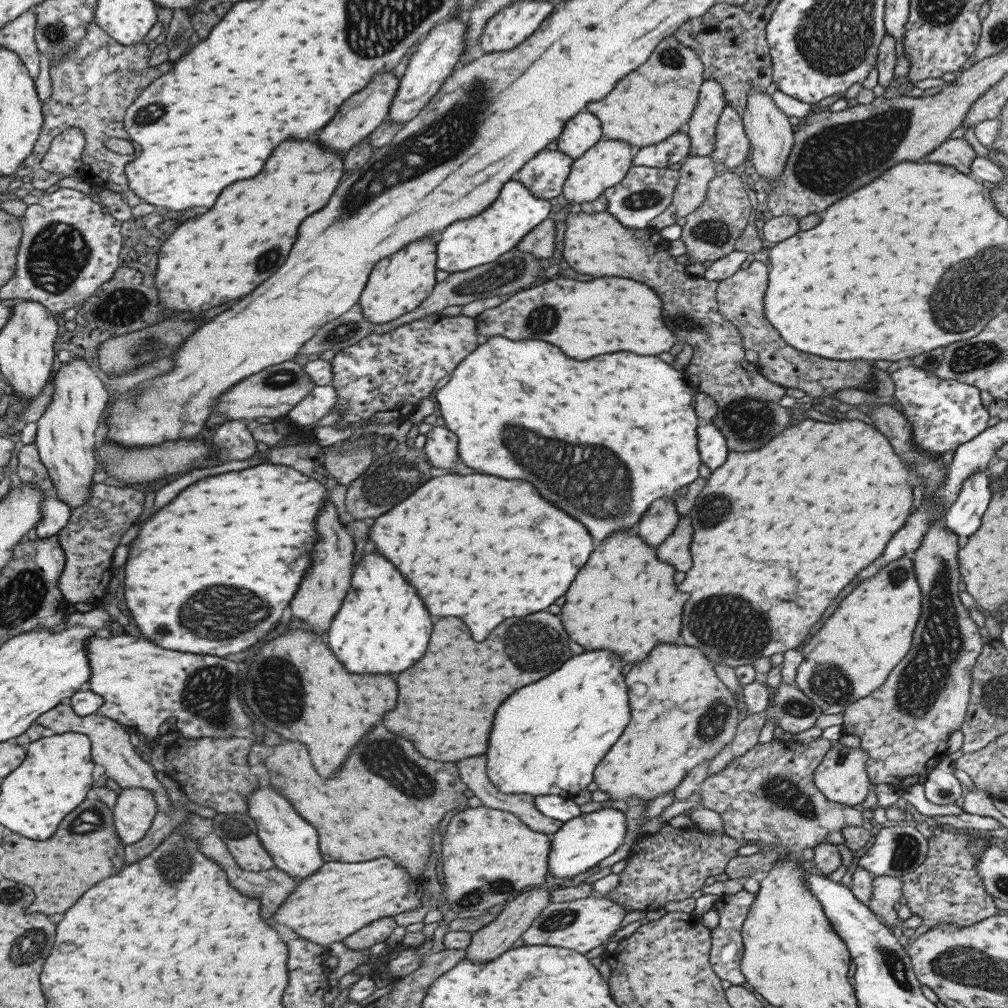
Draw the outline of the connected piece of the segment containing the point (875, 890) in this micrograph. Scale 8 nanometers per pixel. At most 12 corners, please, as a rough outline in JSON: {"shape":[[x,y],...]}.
{"shape":[[871,879],[866,907],[892,930],[898,919],[893,904],[901,898],[900,879]]}

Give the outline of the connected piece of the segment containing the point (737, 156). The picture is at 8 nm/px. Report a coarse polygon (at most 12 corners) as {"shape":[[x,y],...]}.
{"shape":[[723,107],[708,156],[733,169],[750,142],[736,108]]}

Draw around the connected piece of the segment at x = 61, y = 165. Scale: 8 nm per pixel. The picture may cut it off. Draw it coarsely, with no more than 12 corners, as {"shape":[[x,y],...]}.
{"shape":[[69,127],[39,164],[63,177],[79,173],[84,135]]}

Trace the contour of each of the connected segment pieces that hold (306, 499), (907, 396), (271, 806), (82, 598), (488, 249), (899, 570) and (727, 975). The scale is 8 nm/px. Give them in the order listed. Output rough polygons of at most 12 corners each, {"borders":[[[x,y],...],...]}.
{"borders":[[[279,464],[141,524],[123,598],[161,648],[267,634],[327,492]],[[910,363],[893,395],[916,449],[941,456],[985,430],[973,385]],[[276,788],[246,814],[275,868],[305,878],[323,864],[317,834]],[[95,483],[58,530],[60,592],[103,598],[143,493]],[[505,182],[435,244],[451,274],[496,260],[547,219],[548,200]],[[909,556],[857,584],[799,648],[824,715],[871,694],[921,612]],[[741,889],[712,904],[708,961],[720,980],[745,982],[740,928],[753,899]]]}

